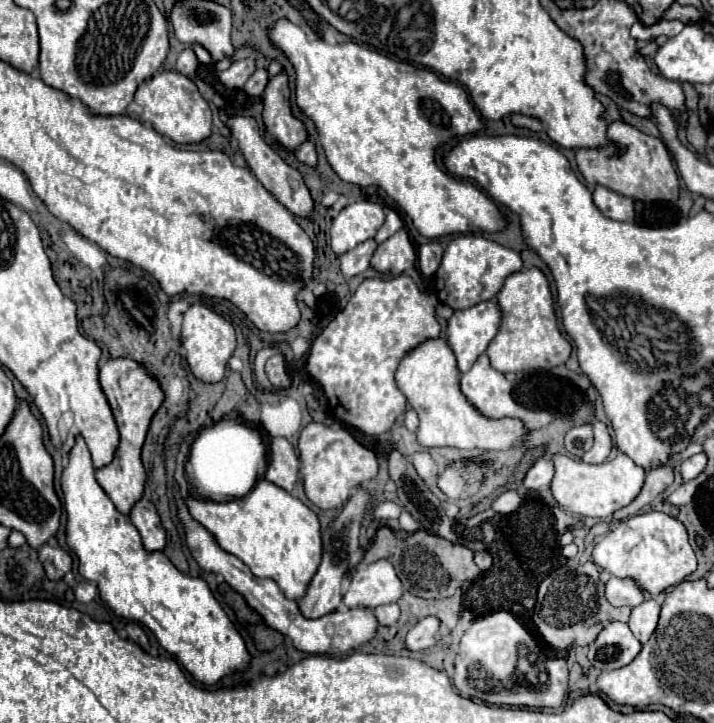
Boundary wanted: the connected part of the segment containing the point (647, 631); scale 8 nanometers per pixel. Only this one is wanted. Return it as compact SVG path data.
M653 599L643 601L641 605L637 605L637 607L631 609L629 627L631 627L633 635L641 643L645 643L651 637L651 633L655 631L657 621L659 621L659 609L661 609L661 605L657 601L653 601Z

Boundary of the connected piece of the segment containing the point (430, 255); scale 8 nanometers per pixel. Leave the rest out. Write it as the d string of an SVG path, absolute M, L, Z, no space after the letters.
M429 241L427 245L419 247L419 269L425 277L435 275L435 271L441 265L441 257L443 257L443 247L437 241Z

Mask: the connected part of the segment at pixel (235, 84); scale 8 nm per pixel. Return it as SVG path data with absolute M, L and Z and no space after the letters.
M241 59L241 61L231 63L229 69L221 71L219 79L229 89L241 89L245 81L253 75L253 71L255 71L255 59Z

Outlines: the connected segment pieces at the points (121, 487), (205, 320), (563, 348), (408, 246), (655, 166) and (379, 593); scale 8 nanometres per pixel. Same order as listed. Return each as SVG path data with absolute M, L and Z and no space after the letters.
M129 357L109 359L101 367L99 383L113 409L113 415L115 415L115 421L119 427L119 435L121 435L121 443L115 453L115 459L107 467L95 471L95 477L99 481L99 485L103 487L103 491L109 495L109 499L113 501L113 505L117 505L117 511L125 513L125 517L129 517L133 505L143 497L143 491L145 491L147 473L145 473L145 467L141 461L141 447L145 443L145 435L149 431L153 415L165 401L165 393L159 385L157 377L151 375L141 363L137 363Z
M191 305L183 313L181 343L187 351L187 363L193 371L193 375L205 383L219 383L225 375L227 359L231 357L231 353L235 349L235 329L229 321L225 321L221 315L213 313L211 309L207 309L203 305Z
M531 267L523 273L509 275L503 289L497 293L497 301L503 311L503 321L499 333L485 351L497 371L517 373L525 369L553 369L569 359L571 343L559 331L549 281L541 269Z
M405 229L383 241L373 253L371 265L385 275L401 275L405 269L415 265L415 247Z
M611 123L607 137L619 145L621 157L615 155L613 147L577 151L577 167L589 185L603 185L615 193L621 193L623 197L631 197L633 201L639 199L675 203L679 199L679 177L661 139L645 135L629 123Z
M387 559L375 561L371 565L361 565L349 583L343 603L347 607L369 607L375 609L385 603L399 601L403 595L403 585L395 575L393 565Z

